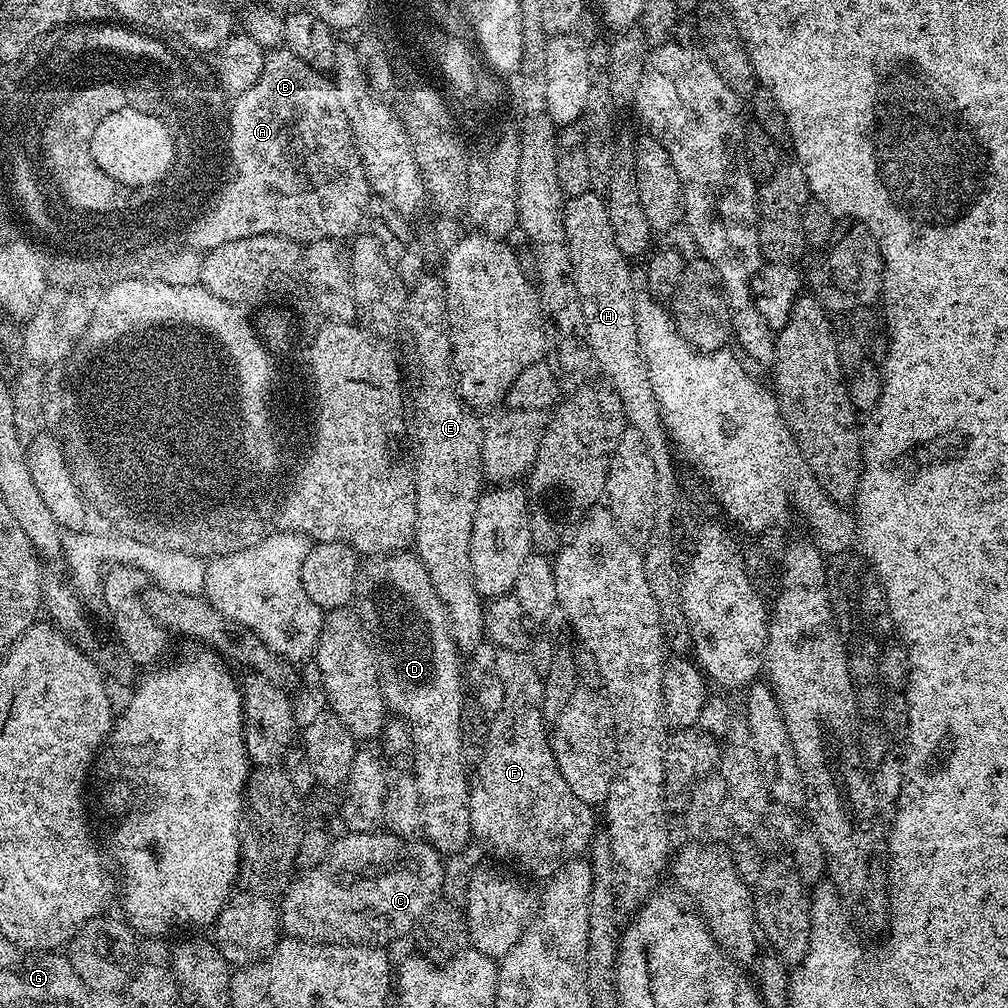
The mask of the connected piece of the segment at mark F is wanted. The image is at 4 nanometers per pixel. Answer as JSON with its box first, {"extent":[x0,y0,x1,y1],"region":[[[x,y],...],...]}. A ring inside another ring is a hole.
{"extent":[468,651,598,878],"region":[[[497,651],[496,665],[494,671],[501,676],[502,685],[505,687],[505,697],[503,699],[502,708],[491,717],[489,728],[488,741],[486,742],[485,754],[482,755],[482,760],[476,764],[474,771],[470,776],[468,785],[468,809],[470,810],[470,826],[472,827],[473,835],[490,834],[488,838],[488,848],[496,856],[501,856],[504,860],[513,860],[518,867],[521,868],[521,873],[529,872],[532,876],[541,876],[547,878],[555,876],[556,872],[567,860],[577,859],[581,854],[589,851],[590,845],[597,835],[596,820],[598,824],[598,816],[594,813],[593,805],[580,801],[576,804],[579,798],[574,794],[574,790],[570,790],[570,786],[566,786],[566,778],[562,778],[562,774],[556,765],[556,755],[552,753],[552,742],[550,739],[549,729],[544,729],[544,720],[546,721],[546,713],[544,711],[544,682],[541,673],[536,673],[536,664],[531,659],[533,658],[527,652],[505,652]]]}

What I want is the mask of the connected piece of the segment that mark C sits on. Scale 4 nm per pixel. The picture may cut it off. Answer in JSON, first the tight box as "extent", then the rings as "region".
{"extent":[279,830,444,946],"region":[[[387,830],[375,832],[348,832],[331,841],[329,852],[322,862],[308,871],[301,871],[293,879],[292,883],[284,889],[282,899],[279,901],[280,926],[281,929],[293,940],[313,940],[319,944],[367,944],[369,946],[388,946],[391,940],[400,940],[404,935],[415,929],[416,923],[426,914],[426,910],[441,899],[442,874],[444,873],[444,860],[439,852],[431,844],[420,838],[407,840],[396,836]]]}

